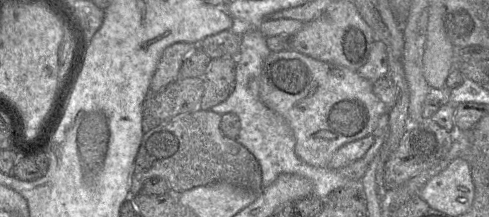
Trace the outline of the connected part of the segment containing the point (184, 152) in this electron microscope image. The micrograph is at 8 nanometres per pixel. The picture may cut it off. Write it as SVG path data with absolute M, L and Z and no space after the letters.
M199 109L145 132L134 161L130 197L141 193L144 183L150 178L165 180L175 195L215 182L226 182L259 193L263 186L258 161L243 145L225 136L220 125L219 113Z

